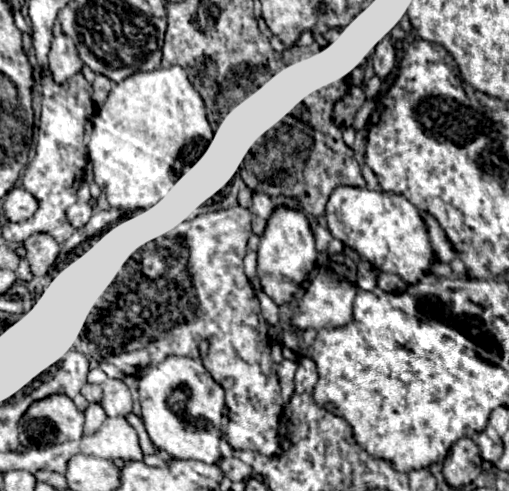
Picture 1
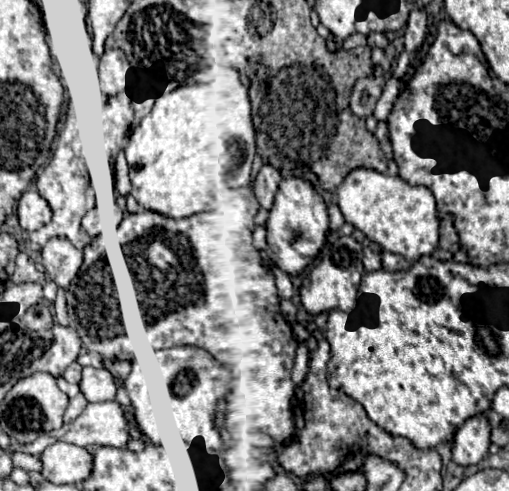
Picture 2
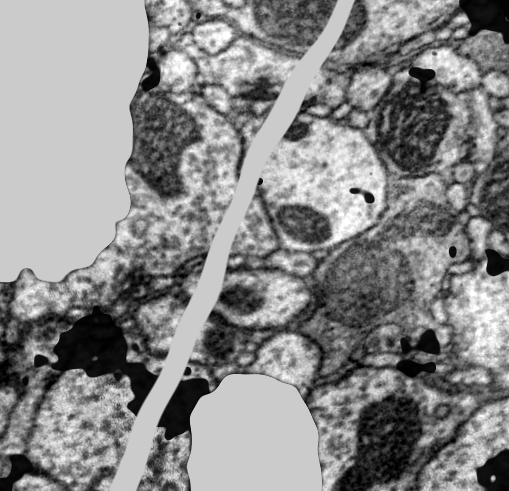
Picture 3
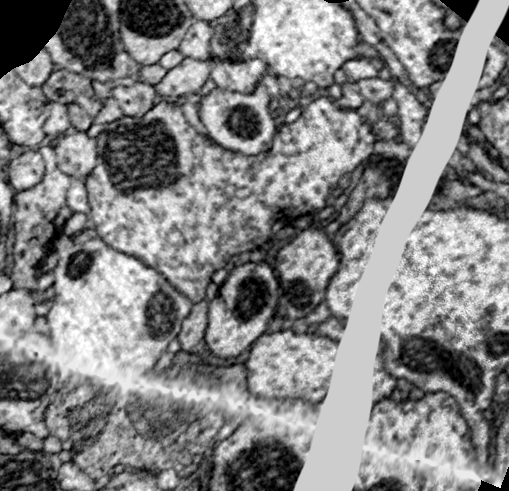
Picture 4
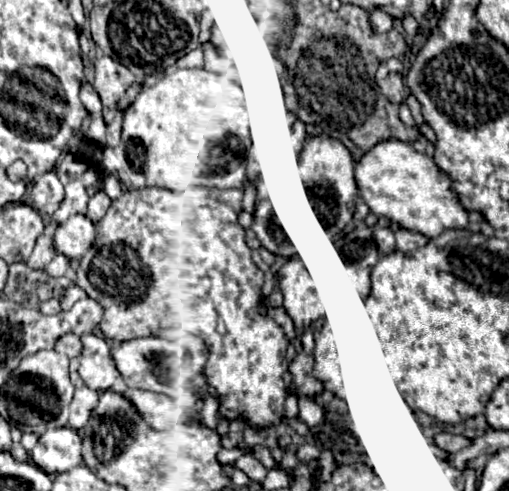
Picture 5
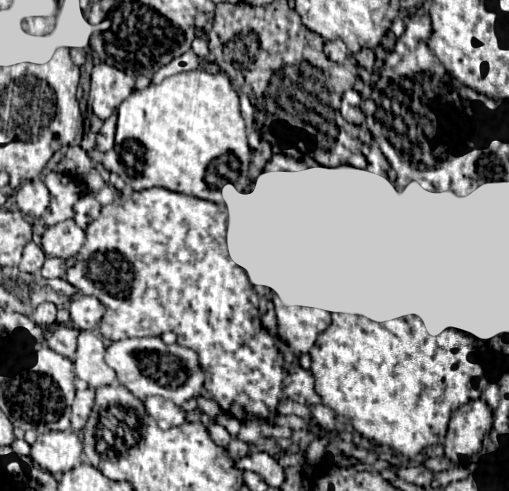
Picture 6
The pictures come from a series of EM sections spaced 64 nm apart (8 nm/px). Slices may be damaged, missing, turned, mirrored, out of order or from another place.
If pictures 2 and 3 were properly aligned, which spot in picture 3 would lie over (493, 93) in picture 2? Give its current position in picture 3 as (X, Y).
(408, 464)

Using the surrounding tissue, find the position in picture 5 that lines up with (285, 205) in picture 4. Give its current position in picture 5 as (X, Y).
(258, 317)

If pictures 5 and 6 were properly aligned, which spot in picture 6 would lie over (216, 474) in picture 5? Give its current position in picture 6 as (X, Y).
(216, 488)

